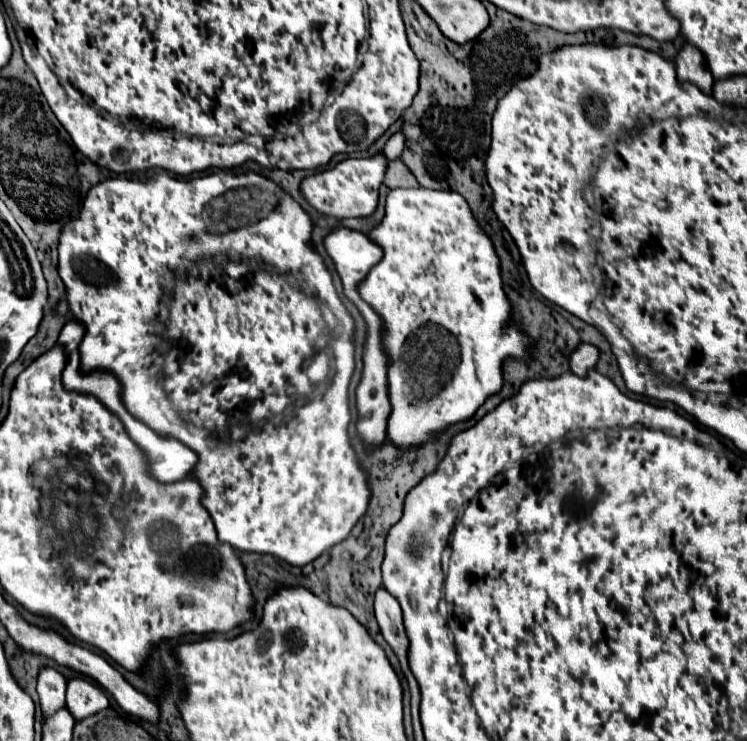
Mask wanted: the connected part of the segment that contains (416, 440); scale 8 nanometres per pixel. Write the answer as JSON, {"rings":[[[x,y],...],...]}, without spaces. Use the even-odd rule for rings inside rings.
{"rings":[[[394,189],[388,193],[386,199],[386,215],[378,227],[372,229],[370,239],[376,241],[384,257],[382,261],[370,269],[368,277],[360,283],[360,295],[366,299],[374,311],[382,317],[384,321],[384,347],[388,347],[388,355],[392,357],[392,365],[388,365],[388,383],[390,383],[390,399],[392,399],[392,415],[388,419],[388,439],[394,445],[420,445],[426,441],[434,441],[436,431],[444,431],[448,425],[466,421],[470,419],[476,409],[494,393],[502,389],[502,363],[508,357],[516,359],[528,359],[528,335],[524,335],[518,325],[510,317],[510,301],[502,289],[502,279],[500,279],[500,267],[498,267],[498,255],[494,251],[492,241],[488,235],[480,229],[476,219],[470,213],[470,207],[466,199],[454,191],[432,191],[432,189]]]}

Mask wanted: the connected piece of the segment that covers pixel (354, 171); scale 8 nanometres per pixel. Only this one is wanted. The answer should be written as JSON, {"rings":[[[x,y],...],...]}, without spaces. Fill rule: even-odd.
{"rings":[[[378,153],[368,159],[344,159],[336,167],[306,177],[302,181],[302,193],[306,201],[320,213],[344,219],[344,217],[368,217],[378,205],[378,189],[386,173],[386,157]]]}

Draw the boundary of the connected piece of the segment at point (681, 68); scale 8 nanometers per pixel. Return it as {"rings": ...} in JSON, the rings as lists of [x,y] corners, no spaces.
{"rings":[[[684,45],[682,51],[674,59],[674,65],[676,65],[676,73],[678,73],[680,81],[694,83],[704,93],[710,95],[712,85],[714,85],[714,77],[710,73],[708,63],[706,63],[704,55],[700,53],[700,49],[696,49],[692,45]]]}

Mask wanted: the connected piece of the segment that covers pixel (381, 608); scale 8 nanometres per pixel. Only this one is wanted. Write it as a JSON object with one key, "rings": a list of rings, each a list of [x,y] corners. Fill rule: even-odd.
{"rings":[[[380,587],[376,591],[374,613],[376,613],[376,619],[380,623],[380,629],[382,629],[382,635],[384,635],[386,643],[398,655],[400,667],[404,671],[404,677],[410,683],[412,721],[420,721],[420,717],[418,717],[418,685],[416,685],[416,679],[412,677],[412,671],[408,667],[408,645],[410,645],[410,641],[408,641],[408,635],[406,635],[406,629],[404,629],[402,609],[400,609],[400,603],[396,601],[396,597],[392,597],[384,587]]]}

